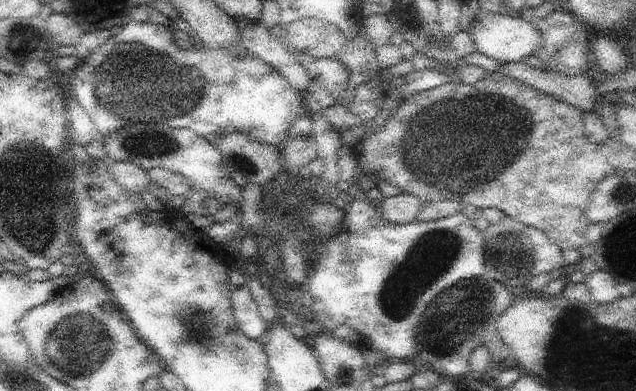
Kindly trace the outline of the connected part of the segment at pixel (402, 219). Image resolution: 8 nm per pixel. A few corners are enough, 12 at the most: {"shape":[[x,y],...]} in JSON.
{"shape":[[402,191],[378,202],[387,221],[406,225],[421,213],[424,202]]}

